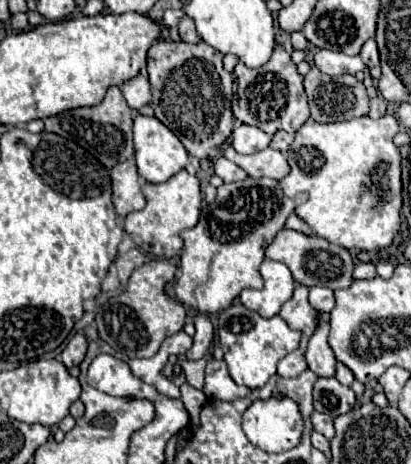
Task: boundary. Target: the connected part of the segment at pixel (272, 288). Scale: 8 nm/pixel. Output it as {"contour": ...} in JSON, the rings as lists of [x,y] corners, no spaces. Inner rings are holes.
{"contour":[[[263,260],[261,264],[261,276],[263,276],[263,288],[261,290],[243,290],[241,302],[245,308],[259,312],[265,318],[271,318],[279,314],[283,302],[287,302],[293,296],[295,280],[291,270],[283,262],[275,260]]]}

